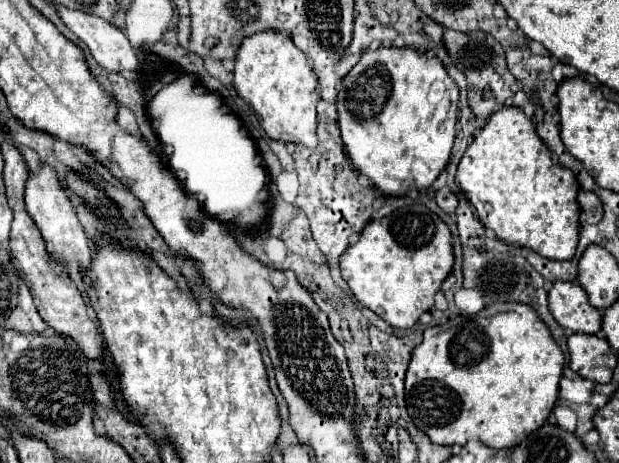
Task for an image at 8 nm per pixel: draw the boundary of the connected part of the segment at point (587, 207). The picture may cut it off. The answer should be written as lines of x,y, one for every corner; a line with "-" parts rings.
581,190
579,196
577,196
577,200
579,200
583,212
587,214
587,218
585,218
587,224
597,224
599,218
601,218
601,214
603,214
603,208
601,208
599,198
597,198
593,192
585,192
585,190

